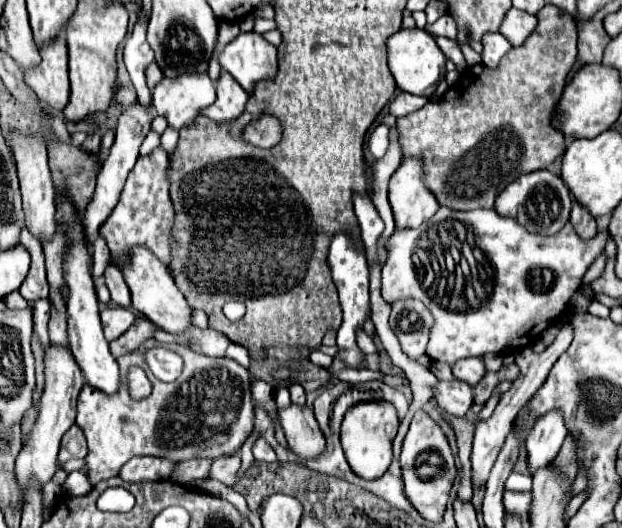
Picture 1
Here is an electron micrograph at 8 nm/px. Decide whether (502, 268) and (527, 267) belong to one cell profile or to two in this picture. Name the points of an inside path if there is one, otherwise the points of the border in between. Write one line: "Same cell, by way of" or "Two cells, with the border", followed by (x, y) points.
Same cell, by way of (513, 259)

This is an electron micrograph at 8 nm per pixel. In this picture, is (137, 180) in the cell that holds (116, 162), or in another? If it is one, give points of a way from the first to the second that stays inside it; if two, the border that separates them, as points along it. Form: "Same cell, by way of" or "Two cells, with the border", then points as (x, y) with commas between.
Two cells, with the border (99, 235), (100, 228), (118, 205), (128, 174), (136, 165), (139, 157)

